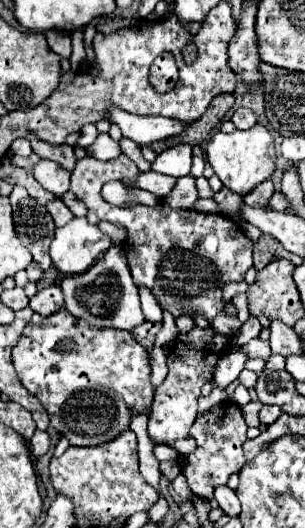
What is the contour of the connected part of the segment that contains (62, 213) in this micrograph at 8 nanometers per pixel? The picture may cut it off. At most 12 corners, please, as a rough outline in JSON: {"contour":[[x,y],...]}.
{"contour":[[61,199],[47,203],[47,211],[55,227],[63,227],[73,219],[73,213]]}

